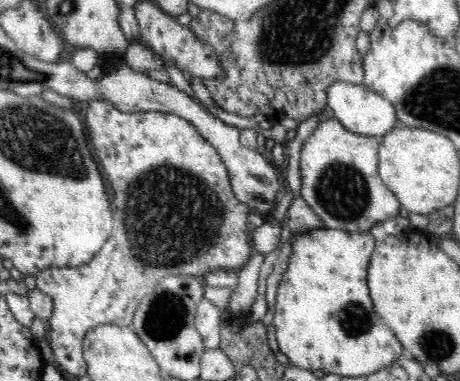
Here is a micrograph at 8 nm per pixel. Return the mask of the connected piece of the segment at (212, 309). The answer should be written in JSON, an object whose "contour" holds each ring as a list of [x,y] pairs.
{"contour":[[[202,297],[196,309],[195,326],[206,347],[217,348],[221,341],[222,318],[224,310],[214,306],[207,298]]]}

